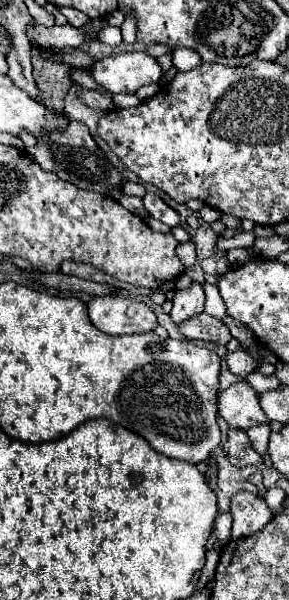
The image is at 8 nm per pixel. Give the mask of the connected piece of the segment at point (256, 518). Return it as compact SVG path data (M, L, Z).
M235 494L231 500L233 530L231 540L239 540L261 530L271 518L271 510L257 494Z

